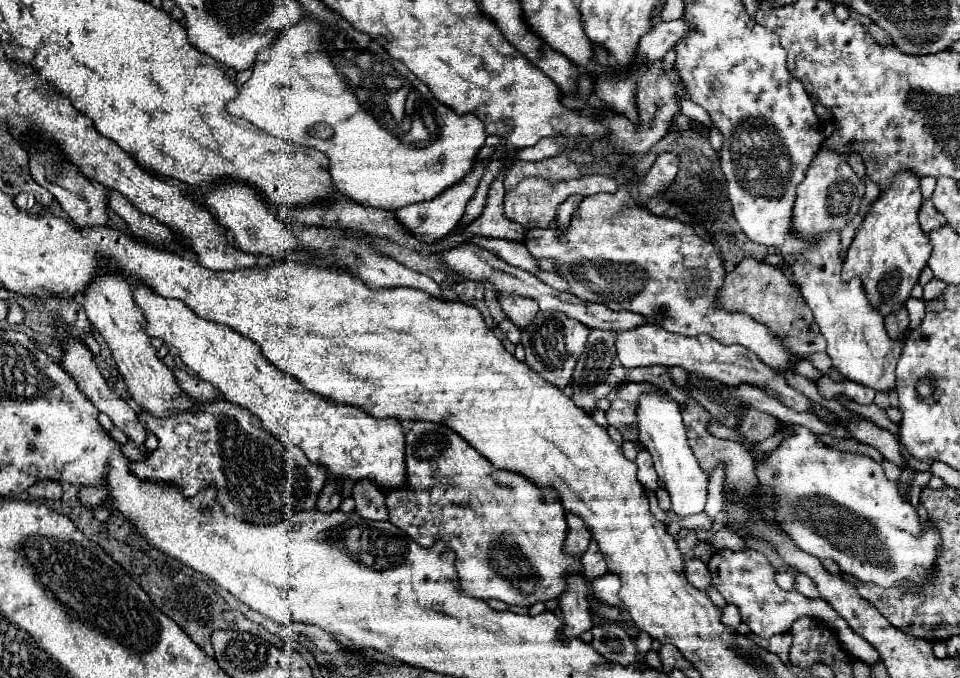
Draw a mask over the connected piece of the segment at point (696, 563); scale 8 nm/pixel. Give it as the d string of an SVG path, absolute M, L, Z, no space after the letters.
M690 558L684 562L684 574L686 574L688 582L692 582L698 590L706 590L712 584L712 578L710 578L706 564L698 558Z

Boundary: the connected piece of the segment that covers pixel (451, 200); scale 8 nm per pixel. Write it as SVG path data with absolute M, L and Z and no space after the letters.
M476 164L474 170L466 176L466 180L458 182L456 186L448 188L446 192L442 192L440 196L436 196L434 200L430 202L420 202L420 204L410 204L410 206L404 206L400 210L396 210L396 220L408 230L408 234L414 234L418 240L422 242L436 242L438 238L444 238L448 236L460 222L462 214L464 214L464 208L468 204L468 200L472 198L472 194L476 192L476 186L482 178L482 172L484 172L486 164Z

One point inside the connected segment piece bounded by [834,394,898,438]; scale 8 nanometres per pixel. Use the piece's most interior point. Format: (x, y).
(871, 412)

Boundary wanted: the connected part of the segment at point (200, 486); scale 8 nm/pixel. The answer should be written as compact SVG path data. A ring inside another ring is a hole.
M218 400L214 404L198 404L198 408L198 412L180 412L170 418L154 418L144 412L138 414L146 430L156 434L160 440L158 450L152 452L144 464L140 464L140 478L150 476L150 480L174 484L184 492L186 498L192 498L198 492L214 486L216 502L222 506L224 514L248 524L274 524L288 520L296 512L314 510L318 494L326 484L322 466L312 464L300 448L284 448L284 444L280 444L280 440L276 440L272 434L264 432L260 428L260 420L244 408L238 408L224 400Z

